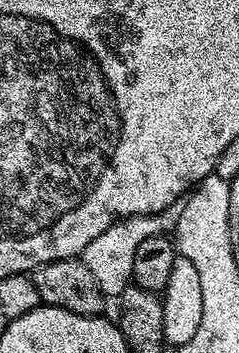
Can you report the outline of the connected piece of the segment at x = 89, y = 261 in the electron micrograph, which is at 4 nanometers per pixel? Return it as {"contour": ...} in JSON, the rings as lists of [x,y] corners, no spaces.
{"contour":[[[184,199],[171,202],[171,206],[154,216],[130,216],[118,223],[112,224],[99,238],[95,238],[82,250],[79,259],[91,270],[95,282],[99,282],[99,290],[106,297],[120,297],[124,288],[130,287],[135,266],[135,250],[139,250],[142,242],[152,236],[164,236],[176,229],[179,217],[183,214]]]}

